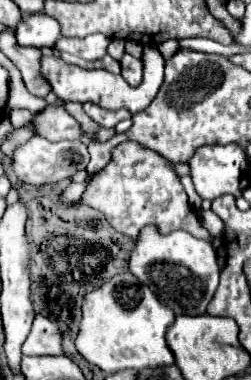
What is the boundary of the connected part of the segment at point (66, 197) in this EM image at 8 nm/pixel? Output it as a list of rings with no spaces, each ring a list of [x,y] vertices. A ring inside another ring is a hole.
[[[86,179],[84,183],[70,183],[70,187],[68,187],[68,189],[64,189],[64,191],[60,193],[58,203],[72,203],[72,201],[80,199],[82,191],[86,189],[86,183],[88,183],[88,179]]]

